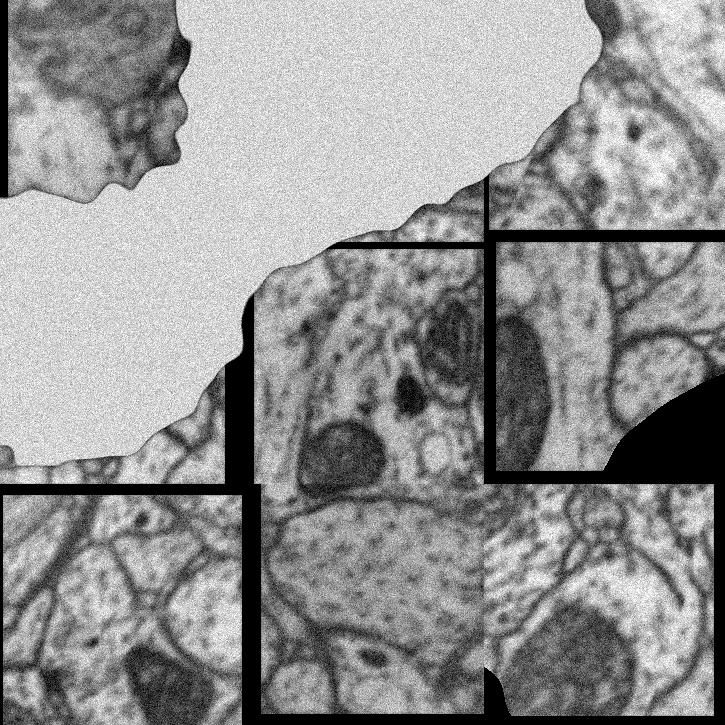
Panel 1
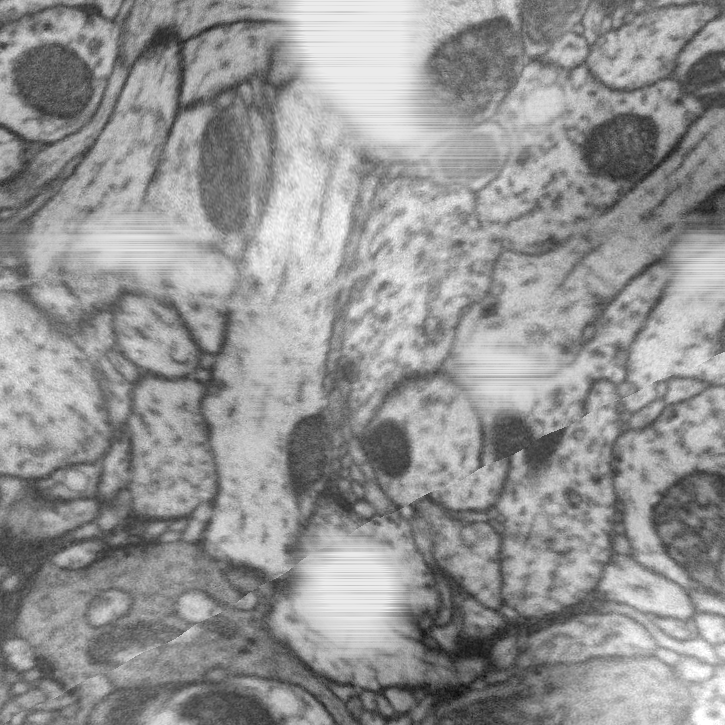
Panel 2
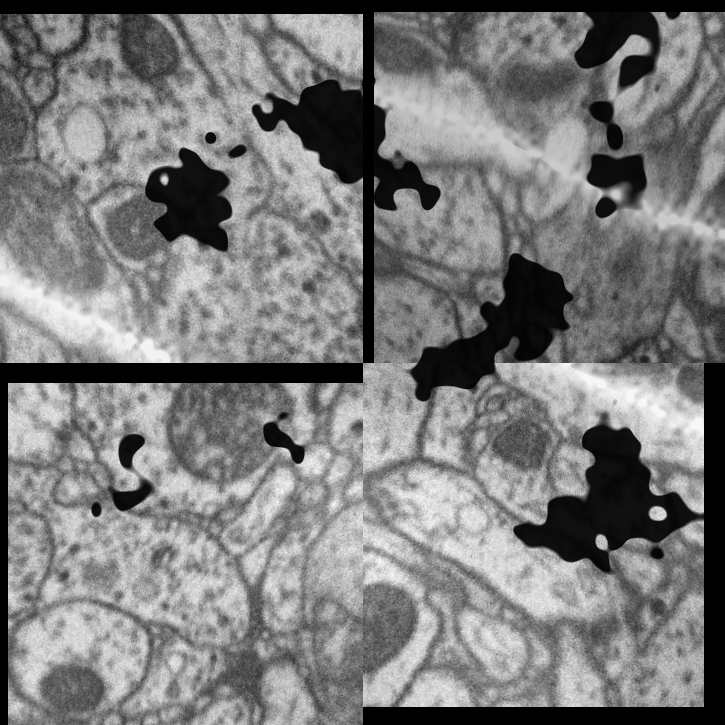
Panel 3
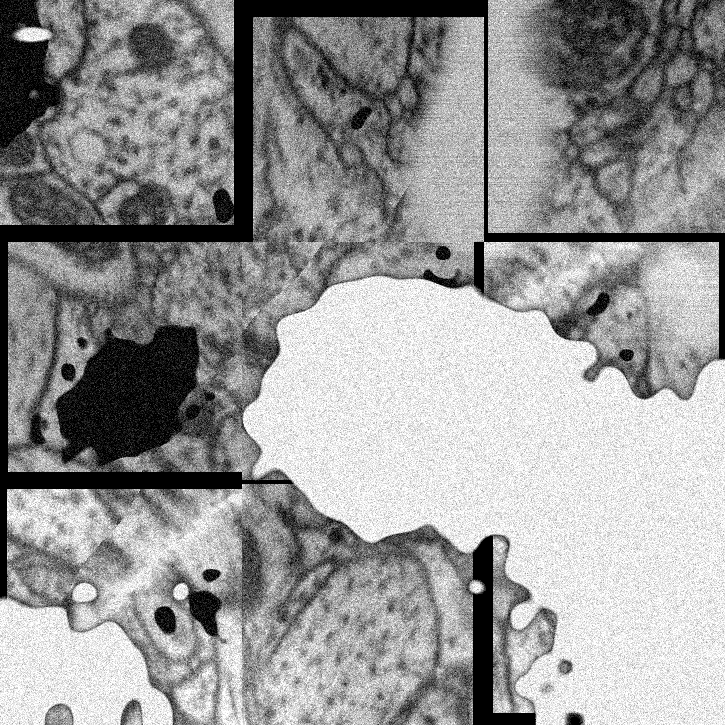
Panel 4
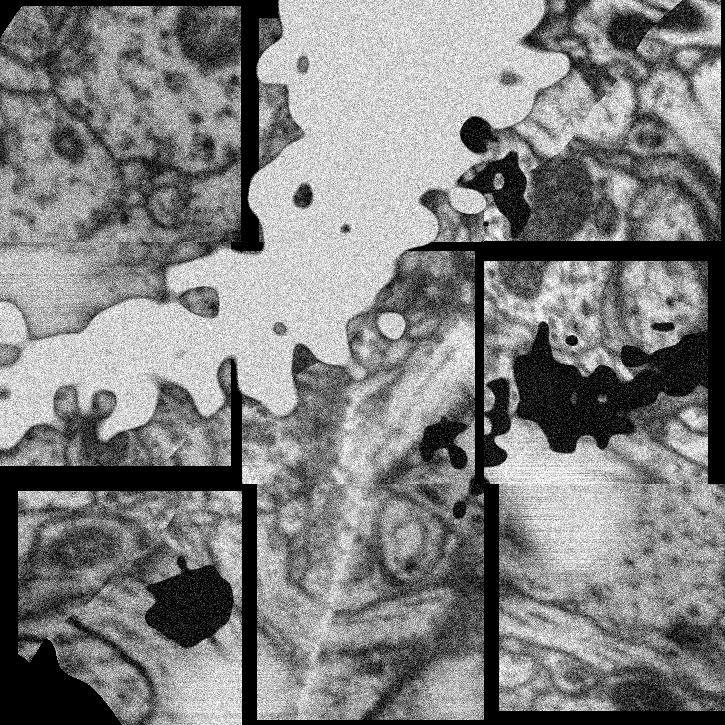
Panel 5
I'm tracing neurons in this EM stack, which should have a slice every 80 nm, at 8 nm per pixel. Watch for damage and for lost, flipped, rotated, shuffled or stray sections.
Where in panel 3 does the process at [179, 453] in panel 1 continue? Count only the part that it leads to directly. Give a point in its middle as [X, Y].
[454, 400]

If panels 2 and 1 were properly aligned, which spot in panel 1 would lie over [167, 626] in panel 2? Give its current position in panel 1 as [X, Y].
[60, 27]

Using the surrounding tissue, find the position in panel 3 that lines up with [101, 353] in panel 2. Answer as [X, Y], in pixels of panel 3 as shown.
[683, 576]

